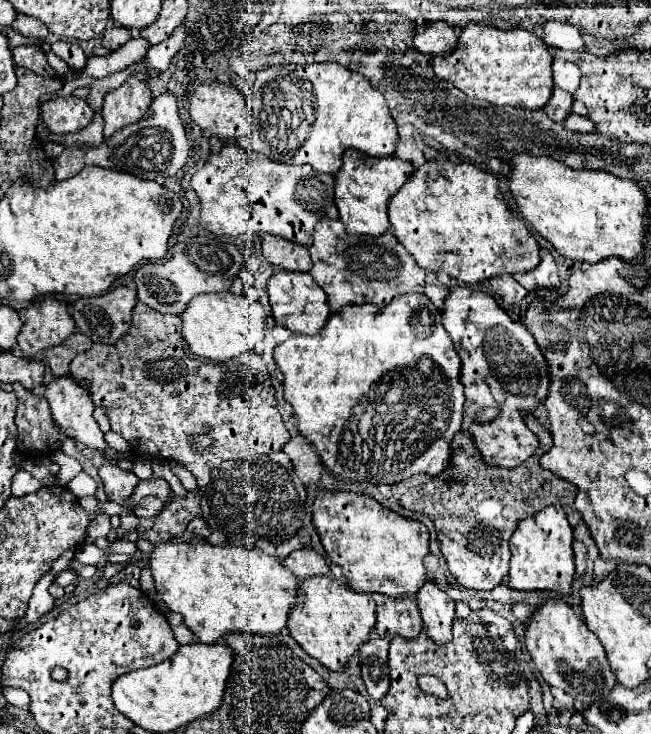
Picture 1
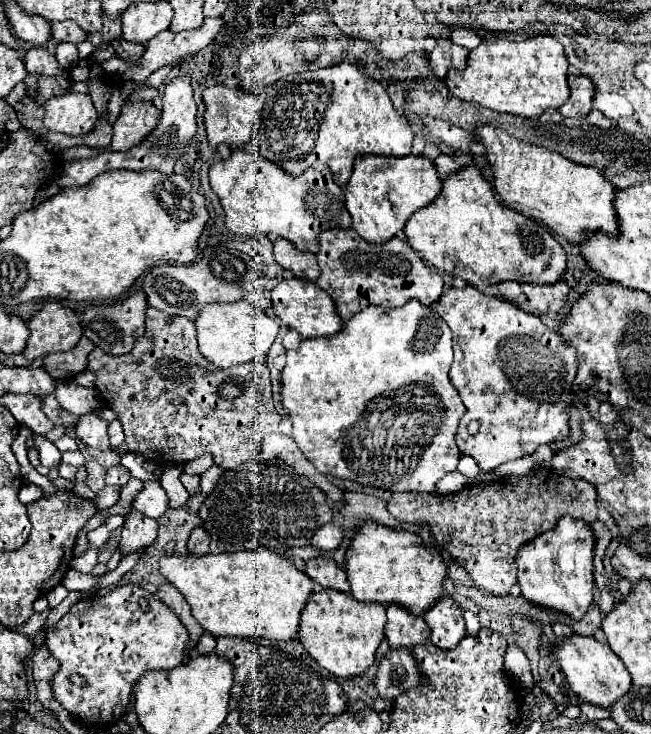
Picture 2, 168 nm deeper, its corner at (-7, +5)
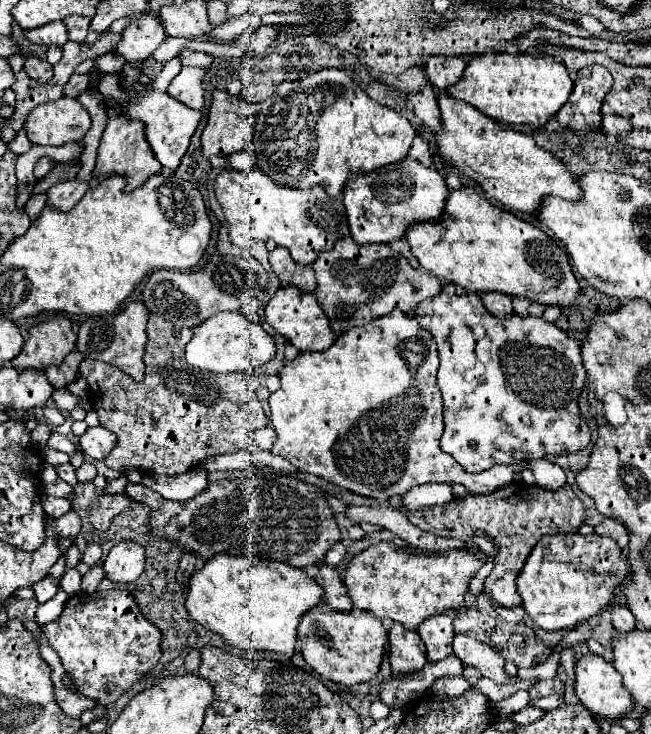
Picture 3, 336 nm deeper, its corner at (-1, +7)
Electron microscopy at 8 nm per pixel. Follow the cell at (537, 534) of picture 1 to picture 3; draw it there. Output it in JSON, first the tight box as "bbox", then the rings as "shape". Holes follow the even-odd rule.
{"bbox":[517,532,627,630],"shape":[[[579,532],[573,534],[551,534],[543,536],[531,554],[527,556],[519,576],[517,576],[517,588],[519,596],[523,598],[523,610],[533,618],[535,626],[545,628],[545,630],[561,630],[561,628],[573,628],[587,620],[589,616],[601,614],[603,610],[609,610],[609,604],[615,598],[615,588],[617,584],[623,582],[625,576],[625,566],[627,558],[621,556],[621,550],[613,538],[607,536],[597,536],[587,534],[581,536]]]}

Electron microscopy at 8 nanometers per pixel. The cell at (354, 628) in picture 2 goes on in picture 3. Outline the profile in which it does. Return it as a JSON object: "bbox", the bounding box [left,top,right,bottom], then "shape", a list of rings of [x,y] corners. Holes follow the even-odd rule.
{"bbox":[297,602,387,688],"shape":[[[319,602],[301,618],[297,640],[301,644],[301,656],[317,674],[349,688],[353,684],[375,678],[387,644],[387,632],[381,620],[369,612],[337,612],[327,602]]]}

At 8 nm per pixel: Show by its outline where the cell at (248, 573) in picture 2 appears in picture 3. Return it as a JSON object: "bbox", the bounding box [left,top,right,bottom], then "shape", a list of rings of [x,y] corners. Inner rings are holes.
{"bbox":[185,554,323,656],"shape":[[[215,554],[187,582],[185,608],[193,620],[221,634],[227,644],[245,650],[273,650],[291,656],[295,652],[301,616],[323,600],[323,588],[303,570],[285,562],[251,556]]]}

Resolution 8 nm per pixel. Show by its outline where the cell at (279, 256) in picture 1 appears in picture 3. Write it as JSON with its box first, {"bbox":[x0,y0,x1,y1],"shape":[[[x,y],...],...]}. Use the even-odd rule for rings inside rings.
{"bbox":[269,246,317,292],"shape":[[[275,246],[275,250],[269,252],[269,264],[283,284],[293,284],[293,286],[301,288],[303,292],[313,292],[315,290],[317,282],[315,282],[313,268],[297,264],[291,258],[291,254],[287,252],[287,248]]]}

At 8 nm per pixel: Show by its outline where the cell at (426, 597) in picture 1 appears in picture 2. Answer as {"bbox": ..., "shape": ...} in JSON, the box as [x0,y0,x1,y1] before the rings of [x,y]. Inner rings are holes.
{"bbox":[423,596,465,650],"shape":[[[443,596],[431,610],[427,610],[423,614],[423,620],[429,624],[431,642],[437,648],[451,650],[465,636],[463,612],[457,606],[457,602],[453,598],[449,598],[449,596],[447,598]]]}

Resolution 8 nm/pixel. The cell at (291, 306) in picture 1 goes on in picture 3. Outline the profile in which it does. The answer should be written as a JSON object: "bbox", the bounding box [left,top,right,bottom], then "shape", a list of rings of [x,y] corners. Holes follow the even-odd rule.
{"bbox":[265,286,335,352],"shape":[[[283,286],[271,296],[271,300],[265,308],[265,320],[273,326],[275,332],[285,336],[299,352],[325,350],[335,342],[335,334],[329,326],[329,320],[323,312],[323,308],[319,306],[315,294],[303,292],[297,286]]]}

